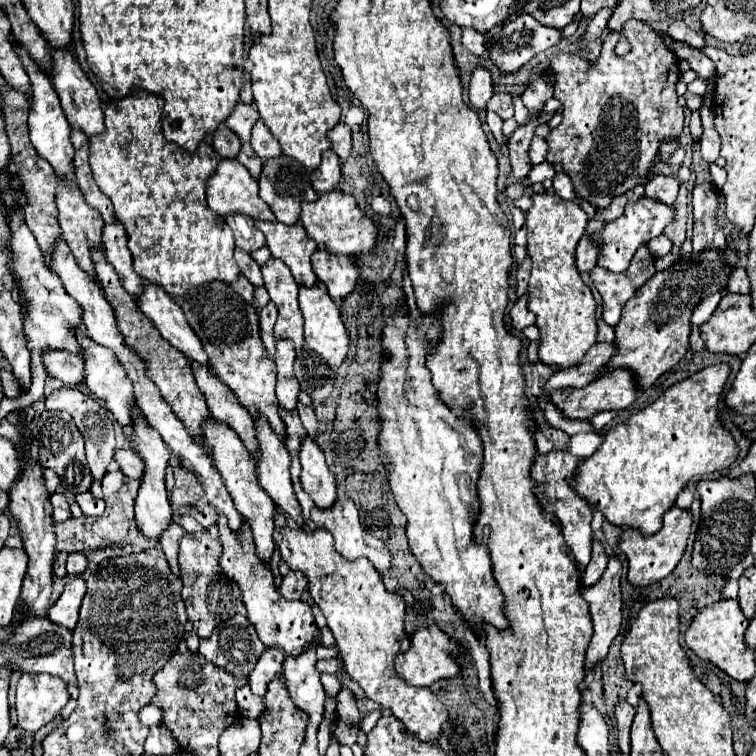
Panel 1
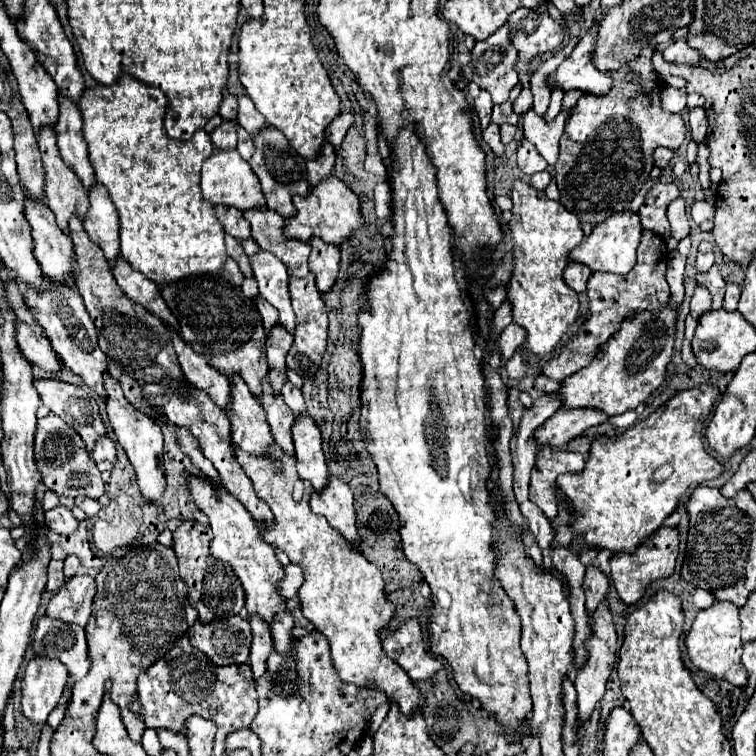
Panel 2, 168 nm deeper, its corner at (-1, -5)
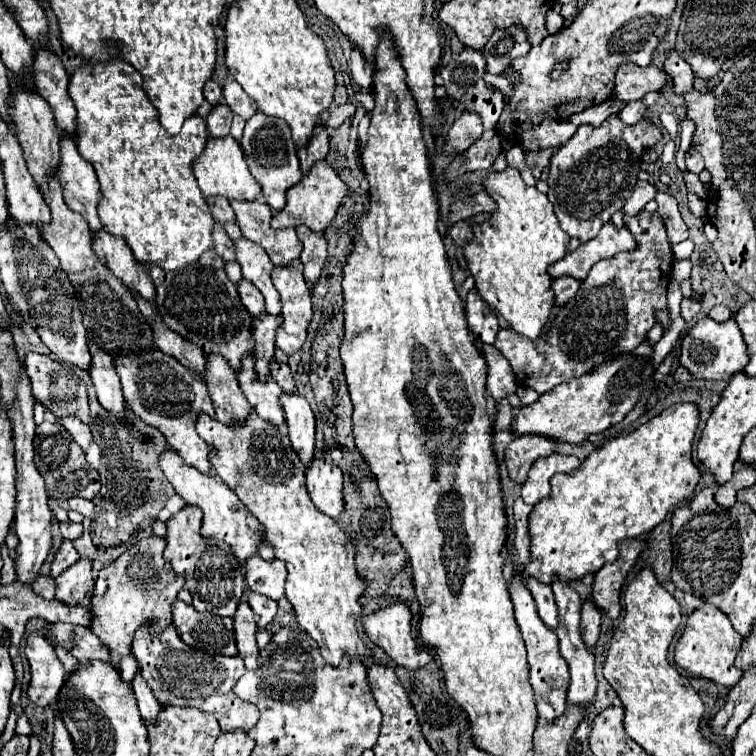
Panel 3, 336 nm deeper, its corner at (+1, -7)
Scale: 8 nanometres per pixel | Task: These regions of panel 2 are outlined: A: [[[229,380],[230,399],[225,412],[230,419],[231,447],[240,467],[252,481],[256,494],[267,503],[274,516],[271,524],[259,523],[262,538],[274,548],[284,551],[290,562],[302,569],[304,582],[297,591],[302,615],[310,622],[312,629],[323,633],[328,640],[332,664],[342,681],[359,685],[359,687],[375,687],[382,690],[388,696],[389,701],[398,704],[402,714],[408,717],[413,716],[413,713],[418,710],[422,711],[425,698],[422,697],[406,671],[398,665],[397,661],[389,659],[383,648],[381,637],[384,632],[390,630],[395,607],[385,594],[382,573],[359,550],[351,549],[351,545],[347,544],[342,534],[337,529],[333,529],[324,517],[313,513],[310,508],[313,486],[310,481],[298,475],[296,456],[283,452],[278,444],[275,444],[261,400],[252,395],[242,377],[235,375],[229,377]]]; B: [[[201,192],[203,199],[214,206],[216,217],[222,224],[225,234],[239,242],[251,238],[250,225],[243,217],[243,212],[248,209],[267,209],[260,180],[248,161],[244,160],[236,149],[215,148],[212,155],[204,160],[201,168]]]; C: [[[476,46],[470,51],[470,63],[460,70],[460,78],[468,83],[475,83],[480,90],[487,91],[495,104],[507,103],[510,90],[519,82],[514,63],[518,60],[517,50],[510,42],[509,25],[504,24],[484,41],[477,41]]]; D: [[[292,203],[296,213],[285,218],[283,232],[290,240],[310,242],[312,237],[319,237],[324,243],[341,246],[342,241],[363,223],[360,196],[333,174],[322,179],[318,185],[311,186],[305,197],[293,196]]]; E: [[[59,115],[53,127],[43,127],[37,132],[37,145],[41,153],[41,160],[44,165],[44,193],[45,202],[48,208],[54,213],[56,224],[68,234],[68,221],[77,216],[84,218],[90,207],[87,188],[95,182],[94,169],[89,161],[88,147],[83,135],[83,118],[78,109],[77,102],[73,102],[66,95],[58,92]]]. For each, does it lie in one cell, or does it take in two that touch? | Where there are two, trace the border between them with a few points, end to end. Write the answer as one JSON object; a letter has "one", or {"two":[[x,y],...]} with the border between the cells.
{"A":{"two":[[232,444],[242,451],[256,455],[266,455],[275,444]]},"B":{"two":[[214,206],[224,204],[226,206],[234,206],[243,211]]},"C":"one","D":"one","E":{"two":[[53,127],[57,149],[61,157],[86,188]]}}

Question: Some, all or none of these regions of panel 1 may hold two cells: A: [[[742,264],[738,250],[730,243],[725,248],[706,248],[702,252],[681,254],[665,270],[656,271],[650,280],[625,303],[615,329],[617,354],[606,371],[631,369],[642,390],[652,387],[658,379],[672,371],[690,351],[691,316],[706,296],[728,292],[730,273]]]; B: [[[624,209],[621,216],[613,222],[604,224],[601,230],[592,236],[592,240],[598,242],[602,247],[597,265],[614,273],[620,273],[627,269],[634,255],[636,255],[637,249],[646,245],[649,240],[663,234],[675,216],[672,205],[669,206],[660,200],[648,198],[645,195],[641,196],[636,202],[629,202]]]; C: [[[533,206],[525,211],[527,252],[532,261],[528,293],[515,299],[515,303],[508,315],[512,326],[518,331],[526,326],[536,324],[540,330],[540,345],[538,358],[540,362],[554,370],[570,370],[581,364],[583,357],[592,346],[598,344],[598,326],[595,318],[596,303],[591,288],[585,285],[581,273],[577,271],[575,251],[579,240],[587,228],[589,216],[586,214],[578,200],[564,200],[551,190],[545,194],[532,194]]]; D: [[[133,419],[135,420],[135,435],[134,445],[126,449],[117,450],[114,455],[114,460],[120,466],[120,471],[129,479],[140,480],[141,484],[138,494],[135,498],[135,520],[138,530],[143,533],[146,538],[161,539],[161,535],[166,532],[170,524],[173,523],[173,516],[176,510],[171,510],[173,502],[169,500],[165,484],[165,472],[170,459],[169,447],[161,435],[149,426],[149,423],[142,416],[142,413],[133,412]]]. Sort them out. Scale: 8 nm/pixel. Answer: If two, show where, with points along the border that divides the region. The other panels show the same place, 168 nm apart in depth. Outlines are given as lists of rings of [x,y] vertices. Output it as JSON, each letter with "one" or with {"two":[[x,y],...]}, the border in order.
{"A":"one","B":"one","C":{"two":[[528,292],[526,306],[536,315],[536,323]]},"D":{"two":[[133,446],[133,450],[143,461],[144,471],[140,479]]}}

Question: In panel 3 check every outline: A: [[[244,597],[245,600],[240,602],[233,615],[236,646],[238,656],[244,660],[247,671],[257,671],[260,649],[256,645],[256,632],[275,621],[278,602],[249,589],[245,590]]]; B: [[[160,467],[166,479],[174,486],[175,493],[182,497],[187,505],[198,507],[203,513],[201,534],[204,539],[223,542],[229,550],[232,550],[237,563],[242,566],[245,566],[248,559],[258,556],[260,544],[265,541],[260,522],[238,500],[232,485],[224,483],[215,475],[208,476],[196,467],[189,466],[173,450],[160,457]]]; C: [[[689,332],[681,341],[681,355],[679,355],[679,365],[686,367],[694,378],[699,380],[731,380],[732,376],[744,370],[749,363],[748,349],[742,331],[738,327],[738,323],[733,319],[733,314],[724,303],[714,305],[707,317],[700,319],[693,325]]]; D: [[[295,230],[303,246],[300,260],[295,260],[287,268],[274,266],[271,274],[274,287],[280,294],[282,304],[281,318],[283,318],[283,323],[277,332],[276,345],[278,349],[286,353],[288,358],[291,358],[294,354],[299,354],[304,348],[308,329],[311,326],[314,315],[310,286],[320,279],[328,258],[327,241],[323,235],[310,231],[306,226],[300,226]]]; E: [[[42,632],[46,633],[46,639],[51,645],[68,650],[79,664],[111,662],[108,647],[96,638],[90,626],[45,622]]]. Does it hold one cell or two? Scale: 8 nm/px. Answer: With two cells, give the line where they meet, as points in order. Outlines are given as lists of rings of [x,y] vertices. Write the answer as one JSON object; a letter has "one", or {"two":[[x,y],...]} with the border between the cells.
{"A":{"two":[[245,599],[251,608],[258,628]]},"B":"one","C":{"two":[[707,317],[709,316],[718,321],[732,318]]},"D":{"two":[[300,259],[302,274],[309,287]]},"E":"one"}

